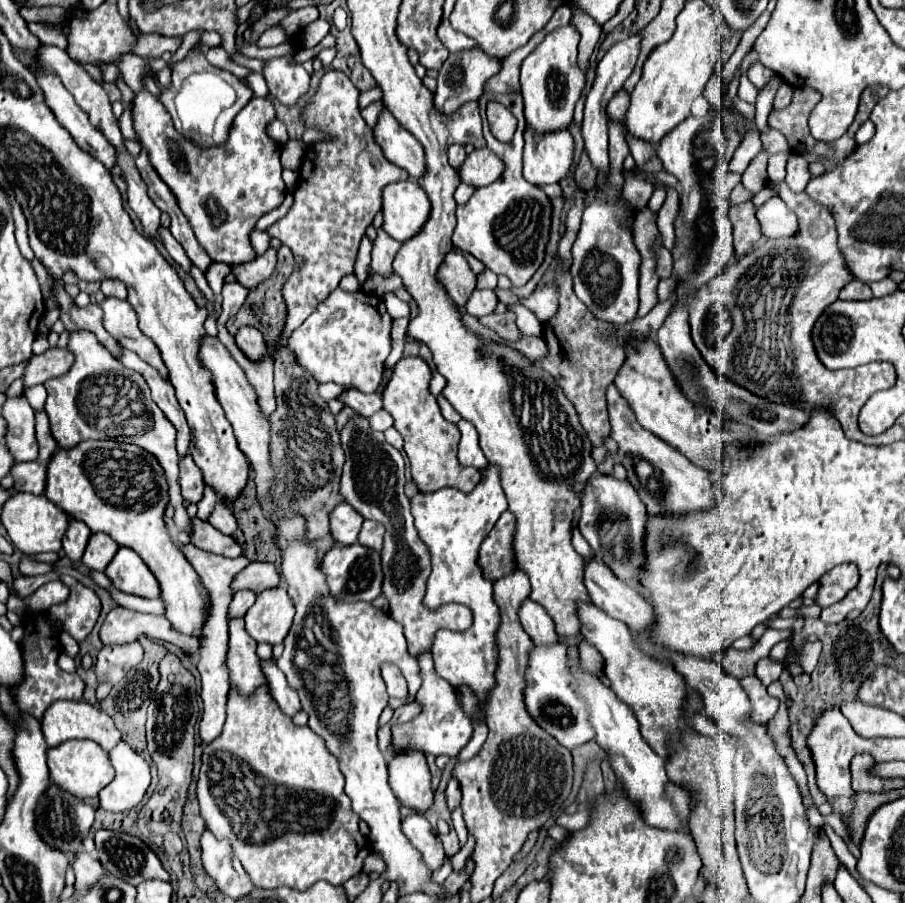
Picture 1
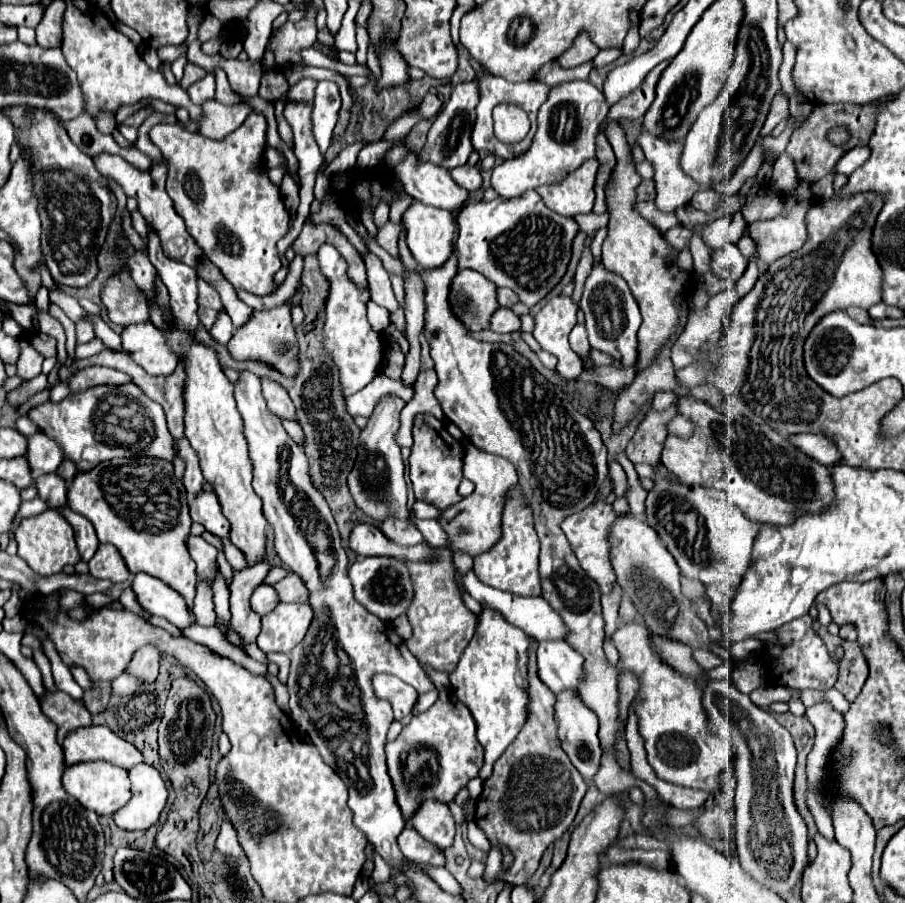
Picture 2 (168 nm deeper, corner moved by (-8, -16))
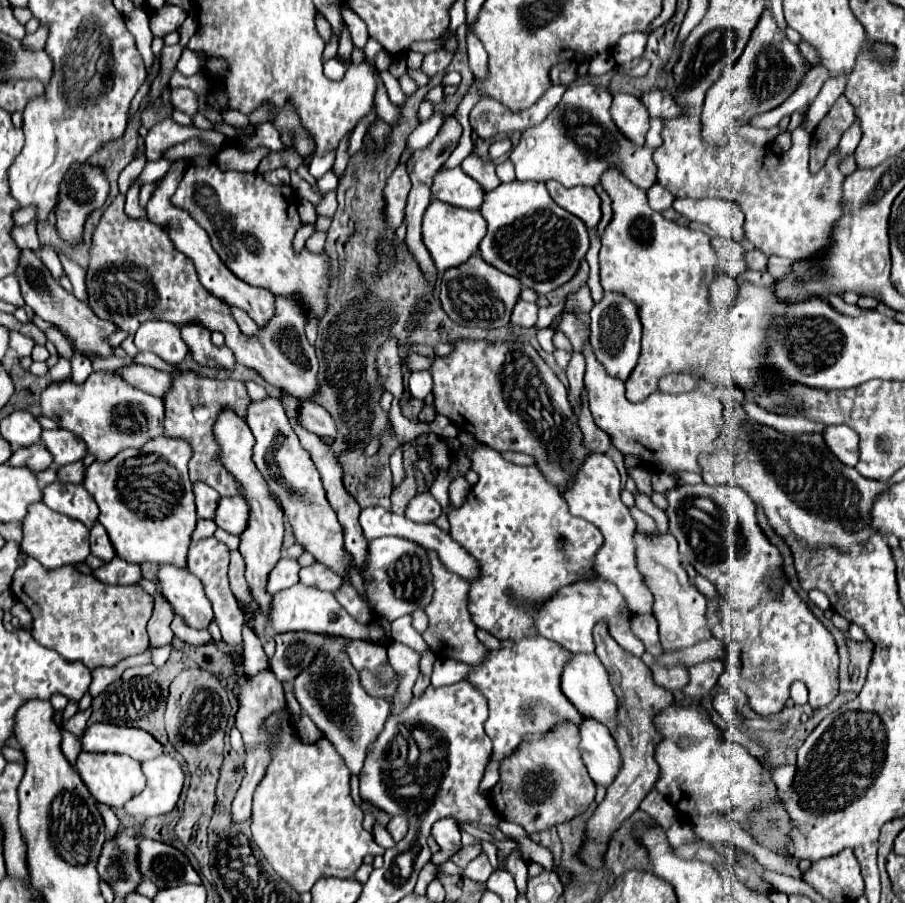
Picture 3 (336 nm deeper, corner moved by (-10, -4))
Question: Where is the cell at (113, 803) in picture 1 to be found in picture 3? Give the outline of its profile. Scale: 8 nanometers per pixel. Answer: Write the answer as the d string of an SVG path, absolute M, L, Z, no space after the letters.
M162 754L142 762L142 770L148 778L148 784L144 792L140 792L124 806L126 812L134 818L150 818L172 812L186 778L182 764L168 754Z

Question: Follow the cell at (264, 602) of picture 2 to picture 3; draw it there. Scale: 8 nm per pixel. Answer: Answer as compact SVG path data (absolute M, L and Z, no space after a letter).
M282 558L276 566L274 566L274 570L270 572L270 578L268 578L268 592L270 594L276 594L276 592L280 592L280 590L284 590L284 588L290 588L290 586L294 586L300 578L298 578L298 572L300 572L300 564L298 564L298 560L296 558Z

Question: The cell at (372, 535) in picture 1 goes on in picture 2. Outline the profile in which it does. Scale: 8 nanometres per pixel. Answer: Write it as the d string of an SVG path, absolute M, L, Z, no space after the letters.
M386 520L384 524L380 524L380 530L390 542L398 546L414 546L422 542L420 530L410 528L406 522L400 522L400 520Z

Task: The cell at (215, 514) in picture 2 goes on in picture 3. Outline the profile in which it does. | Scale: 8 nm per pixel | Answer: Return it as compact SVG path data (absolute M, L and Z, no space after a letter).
M238 496L222 498L216 510L216 524L228 534L240 536L244 532L244 526L248 524L248 502Z

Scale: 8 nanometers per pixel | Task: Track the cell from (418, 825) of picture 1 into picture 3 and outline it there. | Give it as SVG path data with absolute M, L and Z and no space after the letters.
M392 816L392 820L388 822L386 830L390 832L390 836L396 842L400 842L406 836L406 832L408 832L408 818L406 816Z

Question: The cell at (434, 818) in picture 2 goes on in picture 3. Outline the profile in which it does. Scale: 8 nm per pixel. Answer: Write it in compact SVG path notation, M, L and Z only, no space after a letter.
M442 818L434 824L432 828L432 836L436 840L436 844L440 846L440 850L436 854L432 854L432 862L434 864L444 864L448 862L460 848L460 828L458 822L452 818Z

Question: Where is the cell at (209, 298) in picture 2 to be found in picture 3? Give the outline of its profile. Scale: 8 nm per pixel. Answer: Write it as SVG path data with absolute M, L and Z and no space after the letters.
M232 308L232 316L234 316L234 320L236 320L236 322L238 322L238 326L240 326L240 330L242 330L246 336L254 336L254 334L258 332L256 322L254 322L254 320L250 320L250 318L248 318L248 314L240 312L238 308Z

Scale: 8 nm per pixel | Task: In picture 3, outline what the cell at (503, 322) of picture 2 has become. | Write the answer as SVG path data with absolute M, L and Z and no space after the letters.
M518 300L518 304L514 306L514 312L512 312L512 324L532 328L536 324L536 320L538 320L538 306L534 302Z

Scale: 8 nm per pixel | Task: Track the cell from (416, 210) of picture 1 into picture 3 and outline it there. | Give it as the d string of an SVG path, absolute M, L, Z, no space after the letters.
M432 200L424 220L422 220L422 236L424 244L438 268L438 272L446 272L448 268L456 268L464 264L472 254L478 252L480 240L484 238L486 232L486 220L480 216L480 212L472 210L460 210L456 206L444 204L440 200Z

